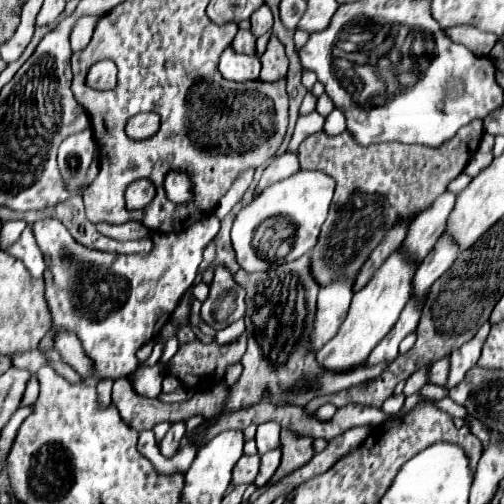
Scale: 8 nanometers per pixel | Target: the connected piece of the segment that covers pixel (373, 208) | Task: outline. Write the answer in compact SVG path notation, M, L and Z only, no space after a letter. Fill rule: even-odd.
M475 119L455 137L439 147L405 145L405 143L379 143L359 145L357 139L343 131L341 135L327 135L325 131L313 133L299 145L301 169L317 169L337 181L337 193L329 207L329 215L321 227L317 245L309 251L311 275L319 287L333 281L355 279L371 251L383 237L401 221L411 221L417 213L429 209L433 201L445 191L447 183L455 179L483 137L483 119Z

